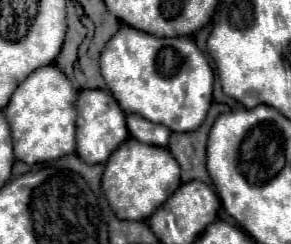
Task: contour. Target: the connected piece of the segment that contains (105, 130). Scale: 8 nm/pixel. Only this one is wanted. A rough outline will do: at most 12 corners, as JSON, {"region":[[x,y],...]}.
{"region":[[108,90],[76,102],[76,154],[104,164],[128,138]]}

